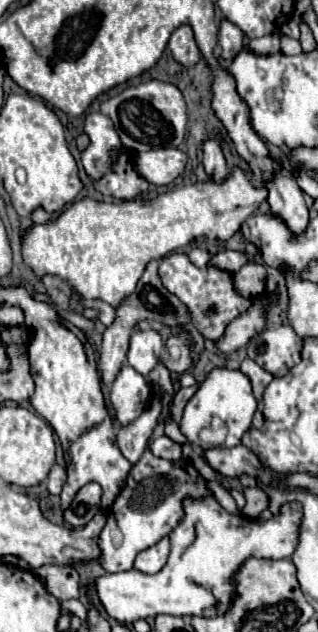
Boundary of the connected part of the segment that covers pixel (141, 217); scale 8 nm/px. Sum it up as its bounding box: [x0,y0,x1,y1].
[22,167,266,307]

